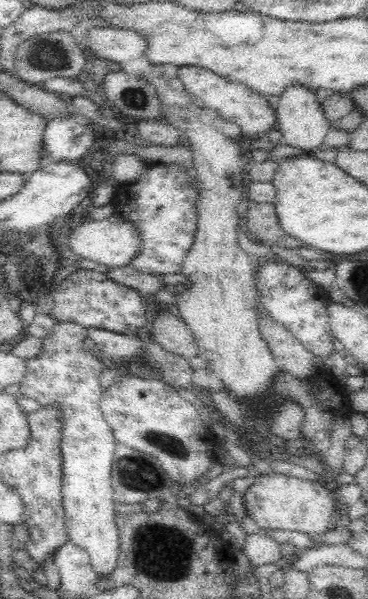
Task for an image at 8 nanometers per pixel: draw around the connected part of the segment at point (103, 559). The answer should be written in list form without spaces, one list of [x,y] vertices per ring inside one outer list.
[[[73,321],[56,322],[55,327],[42,339],[42,351],[36,357],[26,359],[26,373],[18,384],[17,393],[38,402],[40,409],[57,409],[62,413],[60,427],[60,455],[62,456],[61,494],[65,511],[65,528],[69,540],[83,547],[91,557],[91,564],[97,575],[106,575],[116,567],[119,553],[119,533],[115,522],[114,490],[111,478],[111,465],[115,450],[115,440],[110,424],[106,422],[99,401],[105,390],[100,385],[100,376],[104,363],[100,358],[84,348],[82,341],[88,336],[88,330]]]

